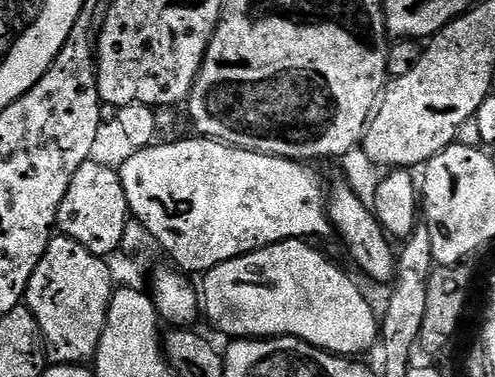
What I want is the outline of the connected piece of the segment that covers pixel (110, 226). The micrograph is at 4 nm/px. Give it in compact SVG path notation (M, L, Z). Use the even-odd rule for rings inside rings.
M88 160L81 164L81 168L77 168L77 172L73 172L73 180L69 180L69 192L65 192L65 200L61 200L61 208L57 212L57 230L62 237L106 259L107 254L121 247L129 211L118 169L114 165L106 166L103 162L95 161Z

